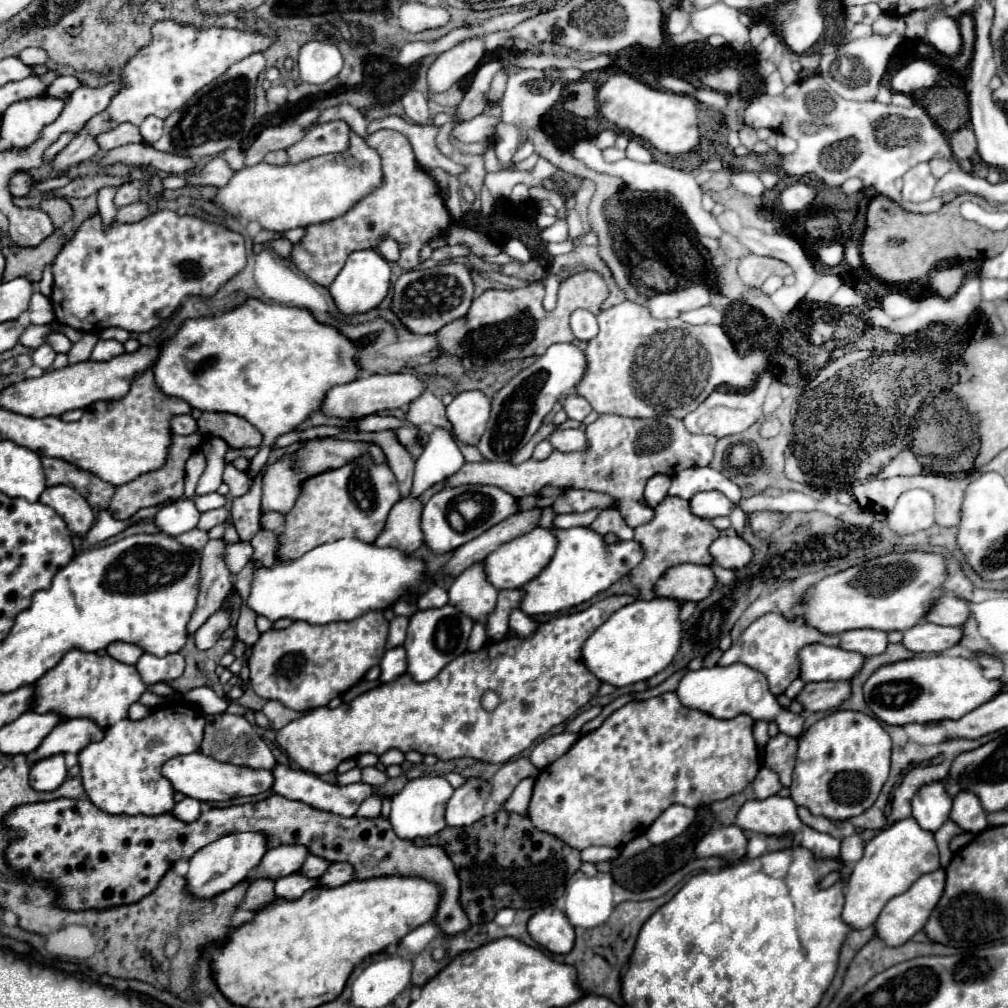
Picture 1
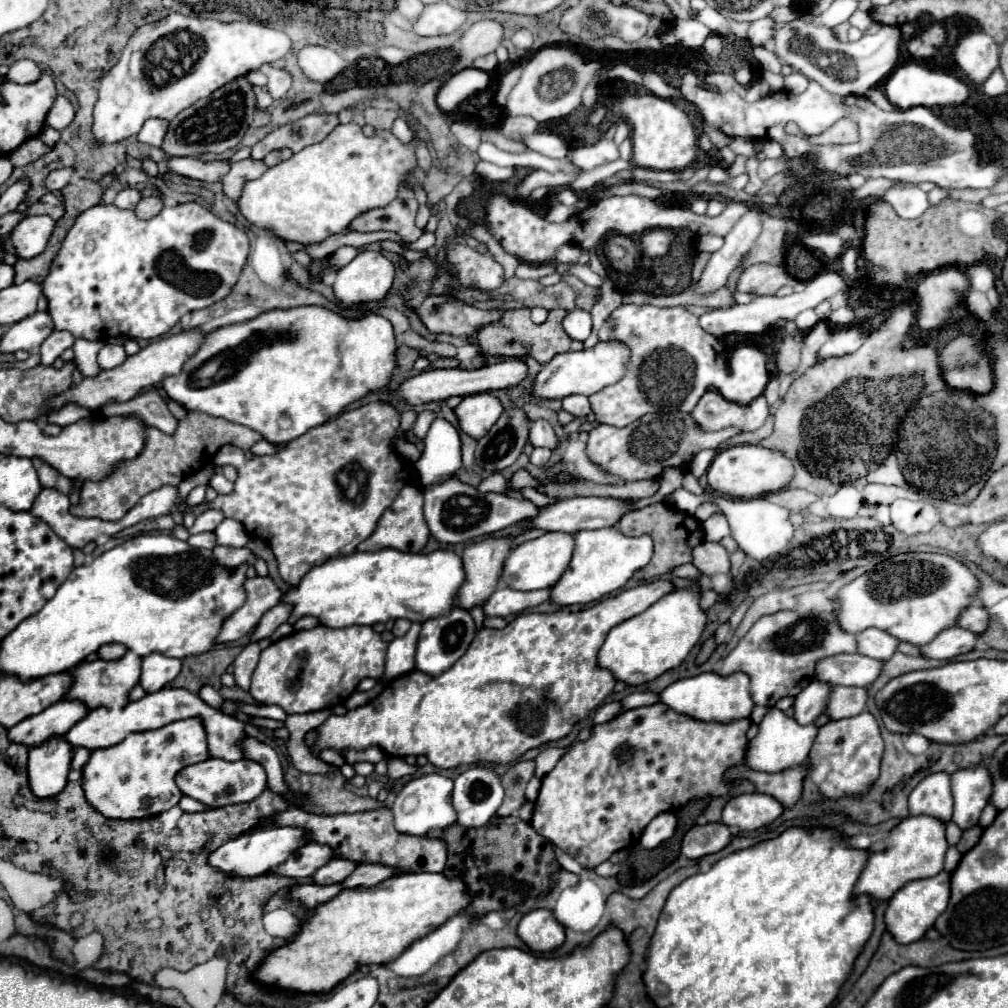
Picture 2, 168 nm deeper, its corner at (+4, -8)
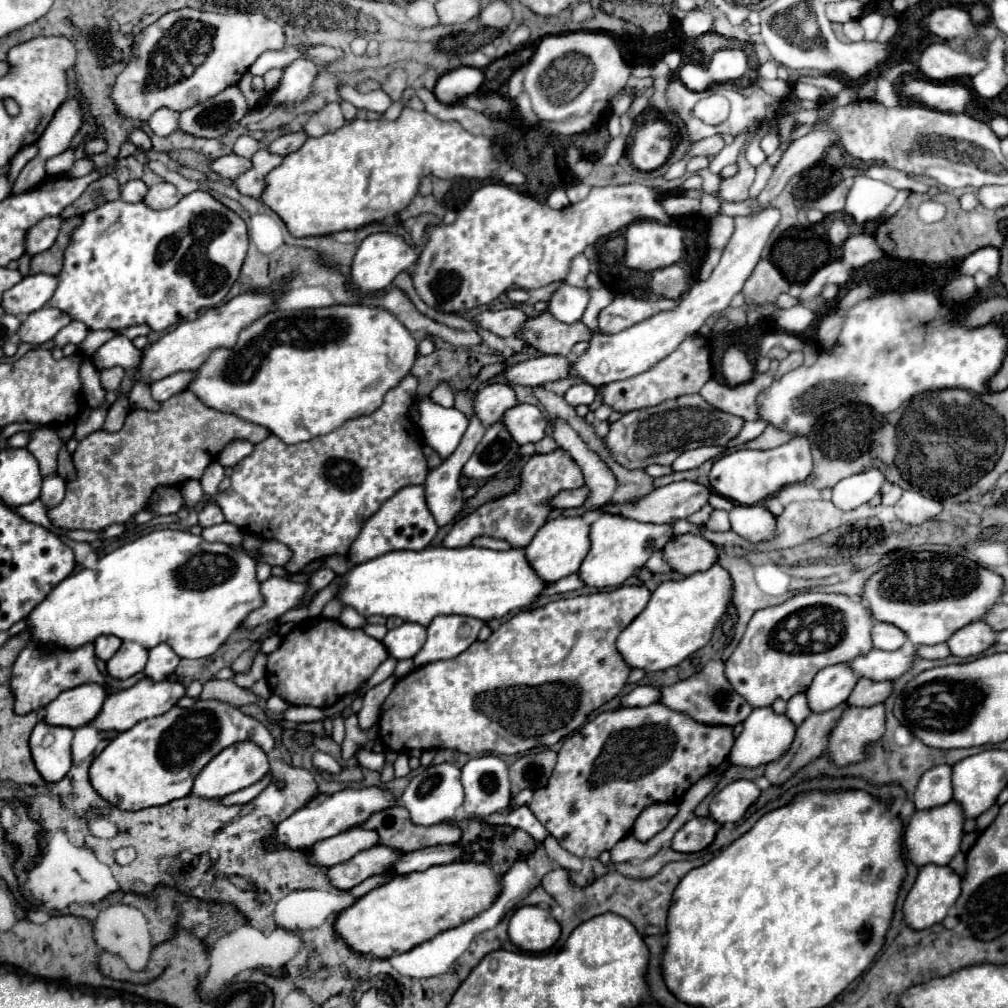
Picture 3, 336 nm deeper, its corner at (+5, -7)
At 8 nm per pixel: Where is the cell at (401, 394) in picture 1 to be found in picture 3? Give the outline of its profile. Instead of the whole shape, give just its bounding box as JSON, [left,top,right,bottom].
[505,356,573,388]

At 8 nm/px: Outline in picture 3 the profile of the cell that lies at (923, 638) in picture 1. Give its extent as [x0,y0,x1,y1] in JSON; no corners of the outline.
[947,620,997,658]

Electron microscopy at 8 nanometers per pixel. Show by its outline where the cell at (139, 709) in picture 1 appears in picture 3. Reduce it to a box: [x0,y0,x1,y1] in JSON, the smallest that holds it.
[91,678,185,730]

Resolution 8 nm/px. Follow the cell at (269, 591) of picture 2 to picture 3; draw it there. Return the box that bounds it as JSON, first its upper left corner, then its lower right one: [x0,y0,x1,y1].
[243,576,309,628]

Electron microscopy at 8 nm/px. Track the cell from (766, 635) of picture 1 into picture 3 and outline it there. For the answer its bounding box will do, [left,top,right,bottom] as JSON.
[725,592,873,706]

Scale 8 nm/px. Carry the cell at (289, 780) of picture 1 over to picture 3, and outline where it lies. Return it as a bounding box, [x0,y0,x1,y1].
[89,700,273,810]

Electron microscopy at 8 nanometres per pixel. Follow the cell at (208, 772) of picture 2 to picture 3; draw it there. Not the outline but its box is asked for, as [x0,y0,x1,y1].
[193,740,269,798]

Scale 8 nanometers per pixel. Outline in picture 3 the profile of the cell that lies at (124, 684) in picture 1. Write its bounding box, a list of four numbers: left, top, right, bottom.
[107,642,147,678]

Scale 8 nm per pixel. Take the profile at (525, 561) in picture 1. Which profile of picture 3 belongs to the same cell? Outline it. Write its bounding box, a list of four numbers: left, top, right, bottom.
[527,516,591,582]

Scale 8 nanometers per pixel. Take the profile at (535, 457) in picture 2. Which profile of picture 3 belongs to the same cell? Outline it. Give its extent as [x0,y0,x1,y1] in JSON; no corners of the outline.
[535,436,559,454]

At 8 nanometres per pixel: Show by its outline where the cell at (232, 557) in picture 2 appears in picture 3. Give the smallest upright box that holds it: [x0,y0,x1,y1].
[261,540,293,566]

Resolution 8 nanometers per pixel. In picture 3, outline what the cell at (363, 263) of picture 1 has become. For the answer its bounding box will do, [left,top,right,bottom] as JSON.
[351,232,419,292]

